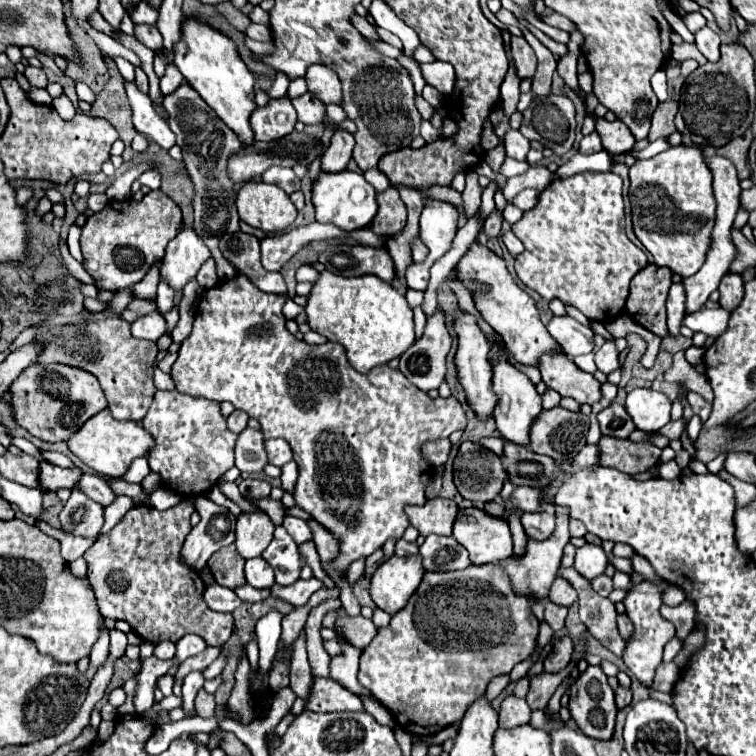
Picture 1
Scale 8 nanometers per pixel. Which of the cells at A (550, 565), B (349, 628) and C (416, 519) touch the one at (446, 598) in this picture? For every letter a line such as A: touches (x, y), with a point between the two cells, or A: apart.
A: touches (511, 585)
B: touches (371, 639)
C: apart

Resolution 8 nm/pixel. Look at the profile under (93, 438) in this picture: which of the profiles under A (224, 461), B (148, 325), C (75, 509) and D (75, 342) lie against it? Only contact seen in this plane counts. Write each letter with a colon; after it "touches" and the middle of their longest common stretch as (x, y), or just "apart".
A: touches (150, 435)
B: apart
C: apart
D: touches (121, 419)

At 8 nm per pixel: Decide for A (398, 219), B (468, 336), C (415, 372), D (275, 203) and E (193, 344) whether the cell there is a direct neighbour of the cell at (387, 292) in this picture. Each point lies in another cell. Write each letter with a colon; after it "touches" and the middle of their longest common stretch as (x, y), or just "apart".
A: apart
B: apart
C: touches (408, 348)
D: apart
E: touches (349, 361)

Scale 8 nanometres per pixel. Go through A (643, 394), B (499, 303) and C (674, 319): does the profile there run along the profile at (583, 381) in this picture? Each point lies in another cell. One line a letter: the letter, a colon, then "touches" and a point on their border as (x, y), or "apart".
A: apart
B: touches (546, 354)
C: apart

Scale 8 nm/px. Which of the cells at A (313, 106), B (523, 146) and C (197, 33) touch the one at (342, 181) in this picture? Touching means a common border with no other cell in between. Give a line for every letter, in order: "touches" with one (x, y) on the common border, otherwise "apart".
A: apart
B: apart
C: apart

